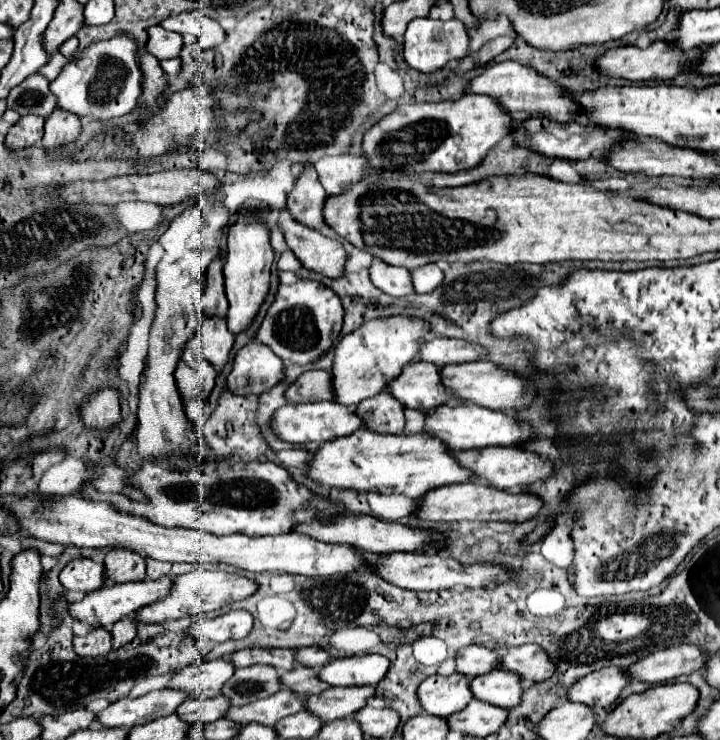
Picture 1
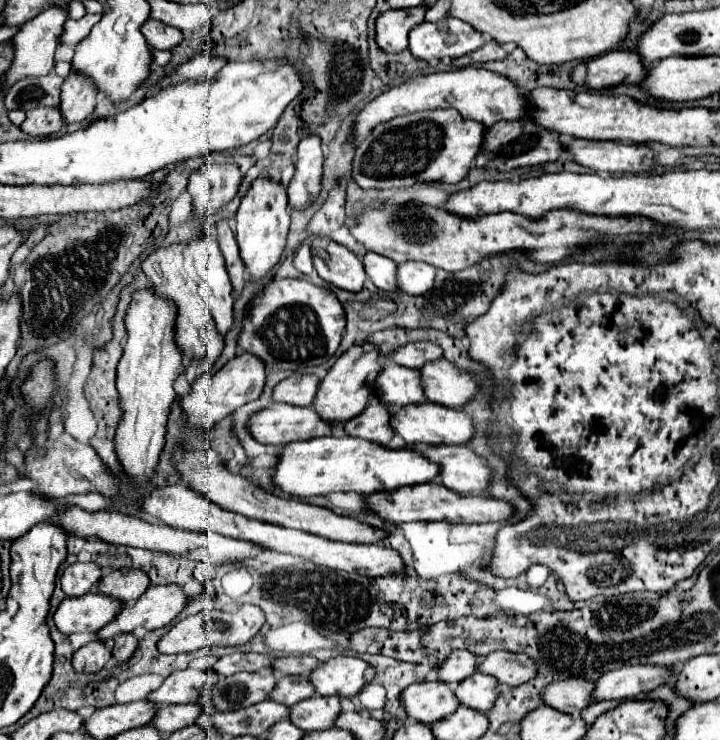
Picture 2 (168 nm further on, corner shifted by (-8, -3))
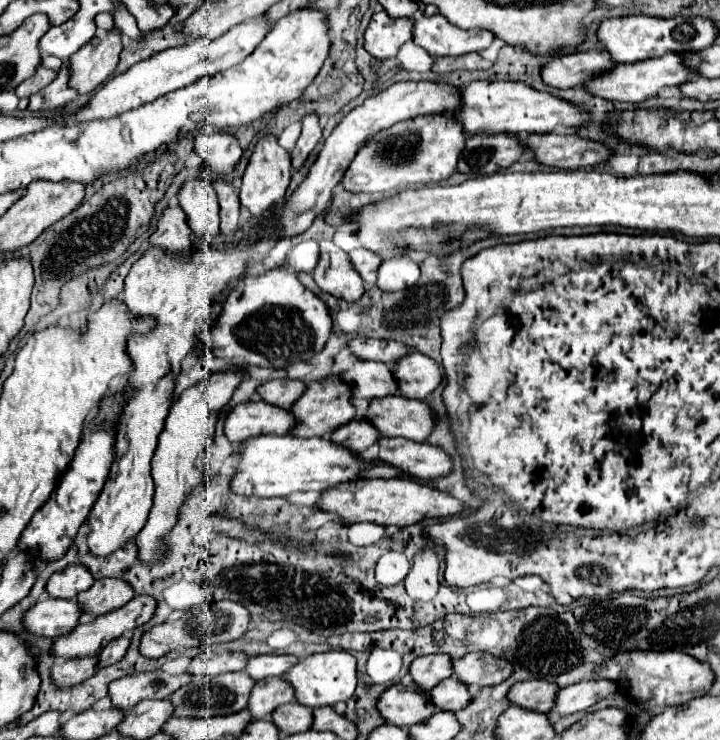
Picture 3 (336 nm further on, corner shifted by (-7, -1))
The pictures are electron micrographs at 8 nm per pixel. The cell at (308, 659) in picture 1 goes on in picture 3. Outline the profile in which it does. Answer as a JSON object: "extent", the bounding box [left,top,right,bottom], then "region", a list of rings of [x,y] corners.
{"extent":[244,654,298,682],"region":[[[260,654],[248,658],[244,672],[258,682],[268,676],[282,676],[290,666],[294,666],[294,662],[298,662],[298,658],[290,654]]]}

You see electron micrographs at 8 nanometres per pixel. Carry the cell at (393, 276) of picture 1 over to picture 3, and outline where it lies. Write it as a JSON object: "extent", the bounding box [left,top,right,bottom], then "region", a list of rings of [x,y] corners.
{"extent":[348,248,380,288],"region":[[[356,248],[356,250],[350,250],[348,252],[348,258],[350,258],[350,264],[352,268],[360,274],[360,278],[364,280],[364,284],[370,288],[374,286],[376,282],[376,270],[380,266],[380,258],[376,254],[370,254],[368,250],[362,250],[362,248]]]}

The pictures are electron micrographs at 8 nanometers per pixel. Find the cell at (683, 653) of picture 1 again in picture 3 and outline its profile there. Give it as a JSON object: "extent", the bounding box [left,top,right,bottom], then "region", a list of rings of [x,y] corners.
{"extent":[546,680,620,720],"region":[[[582,680],[574,686],[566,686],[558,690],[554,698],[554,706],[546,714],[550,720],[552,718],[562,718],[570,716],[574,712],[582,712],[596,704],[598,700],[606,698],[606,694],[616,694],[620,692],[620,686],[616,682],[606,682],[606,680]]]}

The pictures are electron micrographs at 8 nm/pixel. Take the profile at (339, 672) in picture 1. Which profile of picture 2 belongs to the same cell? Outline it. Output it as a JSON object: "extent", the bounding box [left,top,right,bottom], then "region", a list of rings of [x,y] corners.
{"extent":[309,656,369,698],"region":[[[337,656],[323,662],[309,674],[311,684],[319,696],[353,698],[367,684],[365,672],[369,664],[355,656]]]}

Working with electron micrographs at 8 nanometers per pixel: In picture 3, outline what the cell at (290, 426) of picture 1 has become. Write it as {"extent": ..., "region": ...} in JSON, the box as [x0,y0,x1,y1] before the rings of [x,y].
{"extent":[224,400,294,442],"region":[[[262,400],[254,402],[240,402],[236,404],[226,420],[224,420],[224,436],[232,442],[244,442],[246,438],[266,434],[266,432],[276,432],[276,434],[286,434],[294,426],[294,418],[288,410],[282,410],[278,406],[270,406]]]}

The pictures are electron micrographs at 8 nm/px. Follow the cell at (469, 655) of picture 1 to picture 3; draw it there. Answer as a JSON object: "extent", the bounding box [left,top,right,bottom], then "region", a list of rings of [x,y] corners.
{"extent":[408,654,452,692],"region":[[[428,654],[428,656],[418,656],[412,660],[408,674],[412,682],[422,688],[424,692],[432,690],[438,682],[450,678],[450,662],[452,658],[446,654]]]}

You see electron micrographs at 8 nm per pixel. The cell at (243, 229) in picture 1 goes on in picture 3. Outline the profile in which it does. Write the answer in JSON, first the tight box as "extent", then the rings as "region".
{"extent":[240,134,292,216],"region":[[[274,134],[262,136],[254,146],[250,162],[248,162],[244,176],[242,176],[242,188],[240,188],[242,206],[248,208],[252,216],[262,216],[266,210],[274,208],[274,204],[284,200],[286,188],[290,184],[290,172],[292,172],[292,166],[290,166],[288,150],[284,150],[278,144],[278,138]]]}

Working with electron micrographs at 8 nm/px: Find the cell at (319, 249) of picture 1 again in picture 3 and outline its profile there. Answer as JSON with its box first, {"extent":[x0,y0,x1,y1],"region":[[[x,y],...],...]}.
{"extent":[314,254,364,302],"region":[[[330,254],[324,256],[314,268],[314,282],[322,292],[332,294],[334,298],[356,302],[364,294],[364,282],[350,270],[350,262],[346,262],[346,254]]]}

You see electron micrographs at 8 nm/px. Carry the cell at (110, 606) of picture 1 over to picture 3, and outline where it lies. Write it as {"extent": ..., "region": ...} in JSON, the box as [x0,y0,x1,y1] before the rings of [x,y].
{"extent":[22,598,82,638],"region":[[[40,598],[30,610],[26,610],[22,626],[34,636],[58,638],[62,634],[68,634],[78,624],[80,614],[82,612],[78,610],[76,602]]]}

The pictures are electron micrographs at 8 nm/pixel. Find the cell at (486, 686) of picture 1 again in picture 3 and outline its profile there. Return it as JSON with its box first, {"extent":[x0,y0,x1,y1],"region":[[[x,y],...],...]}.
{"extent":[430,678,470,712],"region":[[[446,678],[440,684],[436,684],[430,690],[430,702],[438,708],[438,710],[450,710],[450,712],[458,712],[462,710],[462,706],[470,704],[470,694],[468,694],[468,686],[458,682],[456,678]]]}

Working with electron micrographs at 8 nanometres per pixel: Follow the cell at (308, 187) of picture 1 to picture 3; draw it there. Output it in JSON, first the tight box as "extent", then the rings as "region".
{"extent":[292,114,322,170],"region":[[[306,114],[302,118],[302,134],[296,140],[296,146],[292,150],[292,168],[294,170],[298,170],[304,164],[304,160],[314,150],[314,146],[320,142],[320,138],[322,138],[322,128],[318,122],[318,114]]]}

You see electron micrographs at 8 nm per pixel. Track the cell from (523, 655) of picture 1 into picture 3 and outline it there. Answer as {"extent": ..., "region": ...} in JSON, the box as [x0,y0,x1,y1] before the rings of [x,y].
{"extent":[452,652,510,686],"region":[[[470,652],[462,656],[460,660],[452,662],[454,666],[454,678],[464,682],[466,686],[494,686],[506,676],[510,676],[510,666],[502,662],[502,658],[494,658],[486,652]]]}

